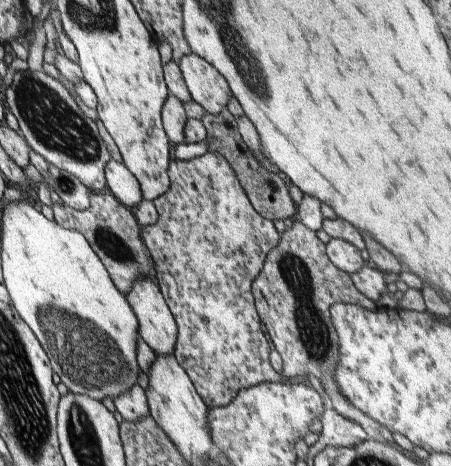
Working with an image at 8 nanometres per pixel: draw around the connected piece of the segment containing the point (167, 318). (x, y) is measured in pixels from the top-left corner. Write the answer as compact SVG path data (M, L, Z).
M144 276L124 296L139 320L139 336L156 355L172 355L178 326L159 283L152 276Z

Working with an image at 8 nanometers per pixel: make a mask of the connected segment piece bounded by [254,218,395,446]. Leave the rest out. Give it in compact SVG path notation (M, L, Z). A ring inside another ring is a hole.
M296 218L293 221L292 228L282 234L279 246L267 256L264 268L254 282L255 307L272 337L273 348L281 354L281 374L288 380L304 381L307 381L308 374L312 374L328 394L334 412L357 422L370 439L395 446L391 432L353 407L339 391L335 381L339 338L331 321L330 308L336 303L350 303L368 310L376 310L378 306L355 287L351 275L332 264L326 245L318 239L317 232Z

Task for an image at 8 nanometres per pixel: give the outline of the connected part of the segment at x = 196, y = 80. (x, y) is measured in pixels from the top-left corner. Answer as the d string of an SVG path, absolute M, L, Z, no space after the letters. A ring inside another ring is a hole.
M190 53L179 61L179 67L191 97L202 105L206 113L219 115L226 109L233 92L227 77L215 65L208 64L196 53Z

